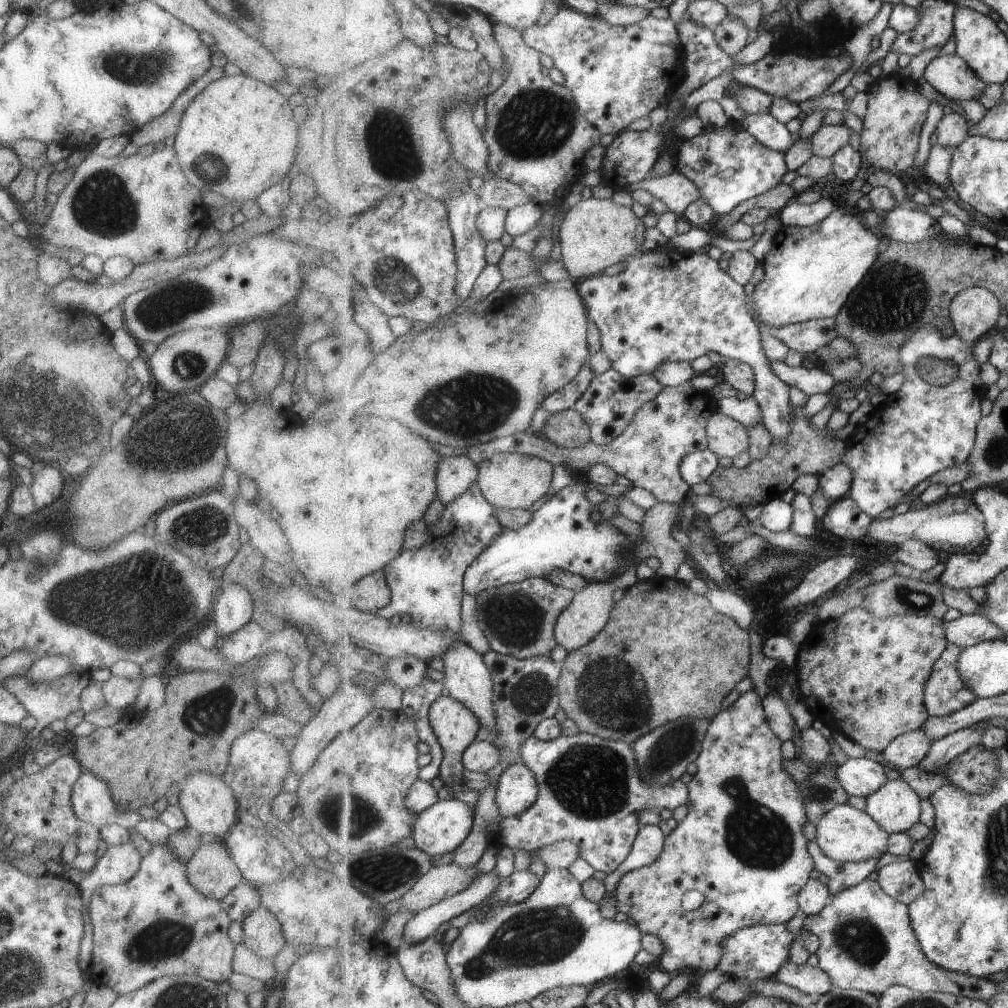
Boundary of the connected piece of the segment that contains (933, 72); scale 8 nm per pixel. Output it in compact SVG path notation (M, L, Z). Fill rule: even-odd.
M958 52L934 59L924 77L942 95L956 102L978 100L990 86Z

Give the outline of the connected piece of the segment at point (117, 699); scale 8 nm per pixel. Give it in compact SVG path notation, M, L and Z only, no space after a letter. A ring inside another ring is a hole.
M112 676L108 681L103 682L103 694L108 706L123 712L126 707L134 705L143 680L142 677L127 679Z

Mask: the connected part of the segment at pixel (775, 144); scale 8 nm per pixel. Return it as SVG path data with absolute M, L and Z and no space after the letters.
M771 112L748 115L743 124L746 130L777 151L788 152L796 141L786 123L780 122Z

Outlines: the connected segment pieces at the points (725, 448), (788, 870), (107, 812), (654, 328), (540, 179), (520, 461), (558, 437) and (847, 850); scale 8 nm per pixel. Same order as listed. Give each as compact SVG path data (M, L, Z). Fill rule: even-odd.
M718 412L710 419L708 428L711 442L709 448L722 458L729 456L735 459L751 449L749 428L732 416Z
M756 688L740 694L739 699L731 707L717 714L706 735L704 744L702 754L696 762L698 771L693 775L693 779L689 783L691 790L690 802L688 804L689 814L683 821L678 822L678 826L666 837L665 851L651 865L634 869L627 875L624 875L619 882L616 894L619 911L634 918L645 934L655 934L662 940L665 950L660 956L658 966L665 971L671 972L672 976L687 969L705 970L708 972L720 968L721 960L725 955L723 942L739 930L753 927L754 925L789 923L801 911L801 892L810 882L812 870L817 868L817 860L813 857L809 847L810 838L806 836L806 830L804 830L806 824L811 822L811 820L809 819L806 801L801 791L801 784L792 778L792 774L784 766L784 762L786 762L784 752L782 752L784 741L770 724L769 718L766 716L764 699L758 694ZM690 890L699 890L705 896L704 904L695 911L686 910L682 906L682 900L684 900L684 896Z
M83 771L73 784L71 801L76 816L99 829L106 825L128 829L141 819L136 811L122 813L113 801L108 783L88 771Z
M669 242L663 248L659 248L654 251L646 251L645 254L633 255L627 260L628 266L626 270L616 276L608 277L604 275L604 273L600 275L596 275L595 277L590 277L579 283L579 290L582 292L582 296L586 298L586 304L590 306L590 316L596 322L598 322L598 326L602 328L602 332L604 332L604 350L610 354L610 358L612 358L611 362L614 362L614 368L618 368L618 370L625 374L627 377L637 377L643 374L653 374L656 369L660 369L662 365L670 362L692 362L692 360L696 360L696 358L700 358L700 356L708 354L708 352L718 352L721 355L725 355L728 359L740 359L748 364L751 364L756 371L757 374L757 389L753 394L761 404L763 410L763 422L768 427L768 430L773 434L774 438L780 441L787 441L789 436L793 433L793 422L795 421L795 407L792 406L792 402L790 402L790 385L787 382L784 382L774 372L772 368L769 355L766 352L765 344L764 344L764 336L759 325L758 320L756 320L751 308L748 308L746 304L748 304L748 296L746 296L746 287L742 286L742 283L739 283L733 275L726 272L726 270L722 270L722 266L720 266L720 261L712 258L708 250L705 251L679 251L677 248L672 247Z
M504 23L494 24L497 41L509 62L509 76L497 91L486 97L485 139L491 150L489 165L501 178L524 188L532 199L545 204L564 204L571 186L586 174L586 156L602 142L603 132L586 118L577 103L575 92L569 86L558 84L550 75L544 74L543 52L525 41L522 30Z
M504 453L480 464L479 485L486 498L500 509L528 509L538 498L549 494L554 482L556 465L549 460L518 453Z
M574 406L552 415L542 434L563 447L573 449L593 440L593 427Z
M850 802L837 806L834 810L826 813L817 827L817 841L822 845L828 856L836 860L849 863L880 859L889 852L890 832L887 831L865 808L855 807Z

